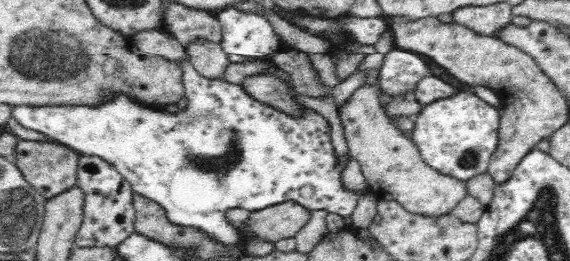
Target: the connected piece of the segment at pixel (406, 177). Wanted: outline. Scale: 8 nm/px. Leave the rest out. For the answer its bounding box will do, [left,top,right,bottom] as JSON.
[340,85,470,217]

